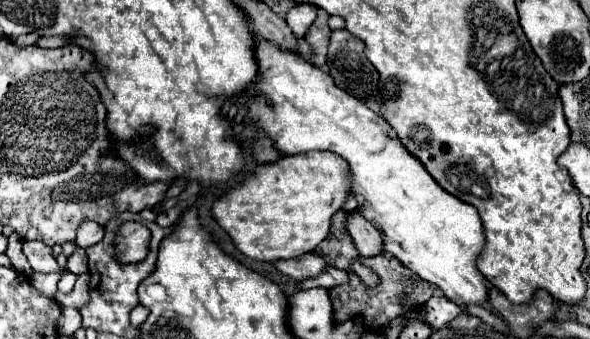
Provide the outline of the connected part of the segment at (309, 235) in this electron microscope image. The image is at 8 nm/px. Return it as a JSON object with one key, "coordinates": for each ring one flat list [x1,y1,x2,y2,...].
{"coordinates":[[308,151,280,157,274,163,264,163,250,177,229,186,212,205,212,215,218,225,230,235,232,243,250,259,278,261,312,253,328,235,332,215,342,207,350,195,350,175,346,163,330,151]]}

